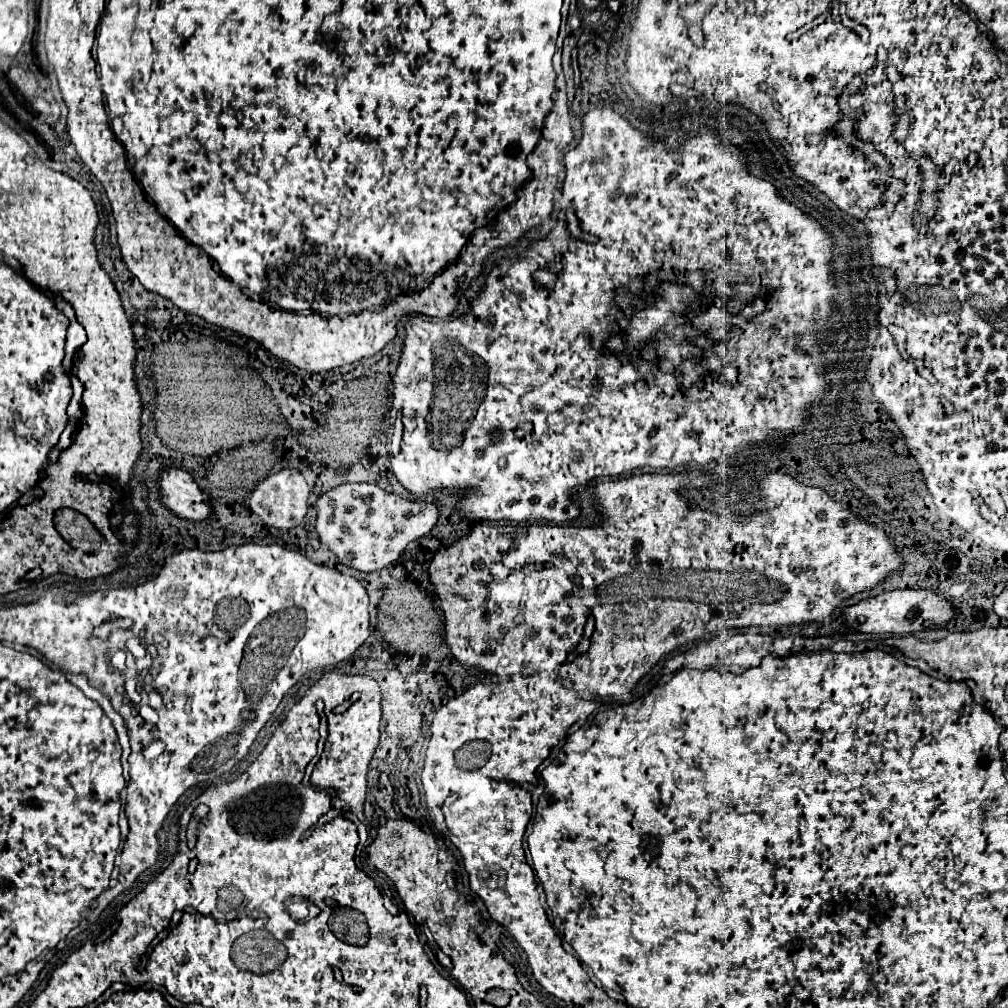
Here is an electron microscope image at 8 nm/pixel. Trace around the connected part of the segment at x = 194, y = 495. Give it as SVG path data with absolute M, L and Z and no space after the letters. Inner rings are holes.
M169 468L163 472L161 494L163 494L163 504L185 520L205 522L213 516L213 508L207 496L199 490L191 474L183 470Z

